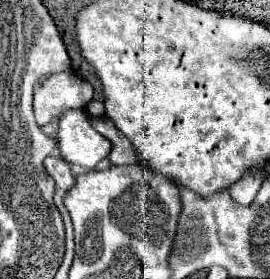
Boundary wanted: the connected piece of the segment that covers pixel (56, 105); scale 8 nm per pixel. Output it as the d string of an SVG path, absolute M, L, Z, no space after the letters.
M73 71L47 77L33 93L35 121L43 127L67 109L85 109L93 99L93 87Z

